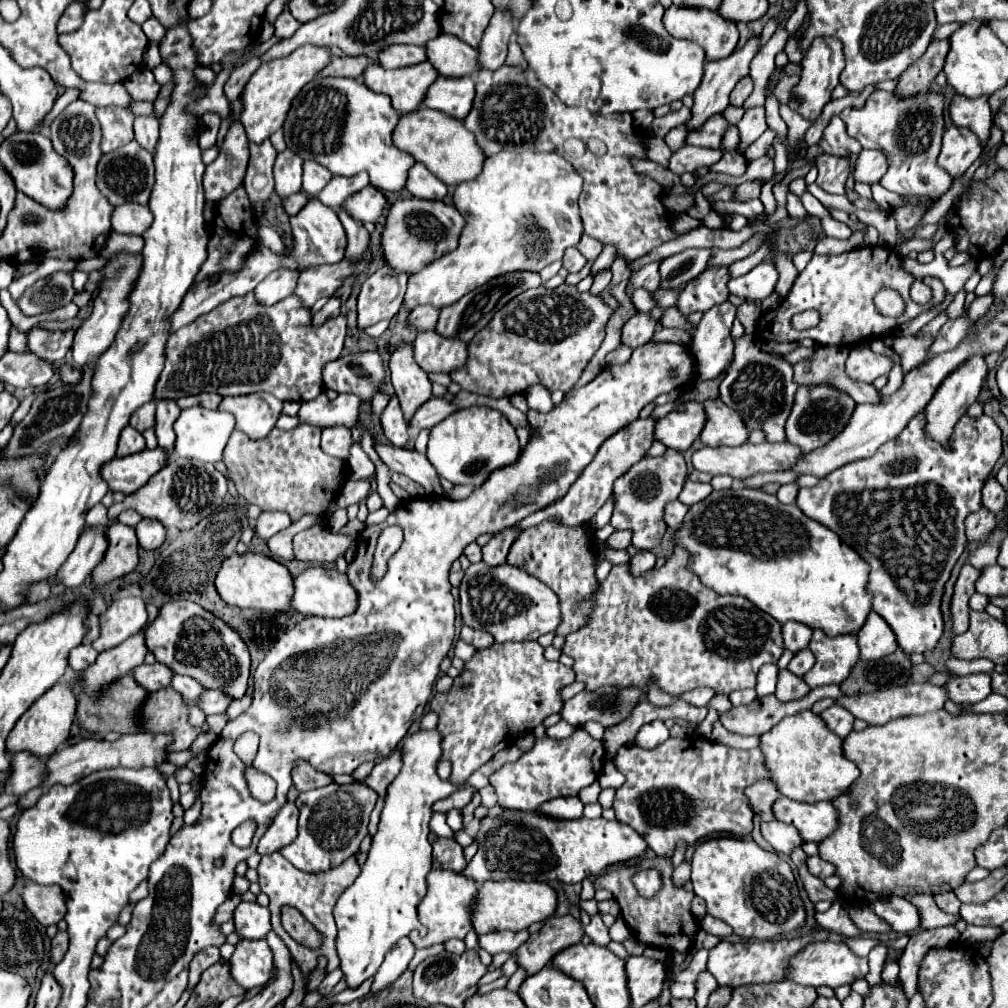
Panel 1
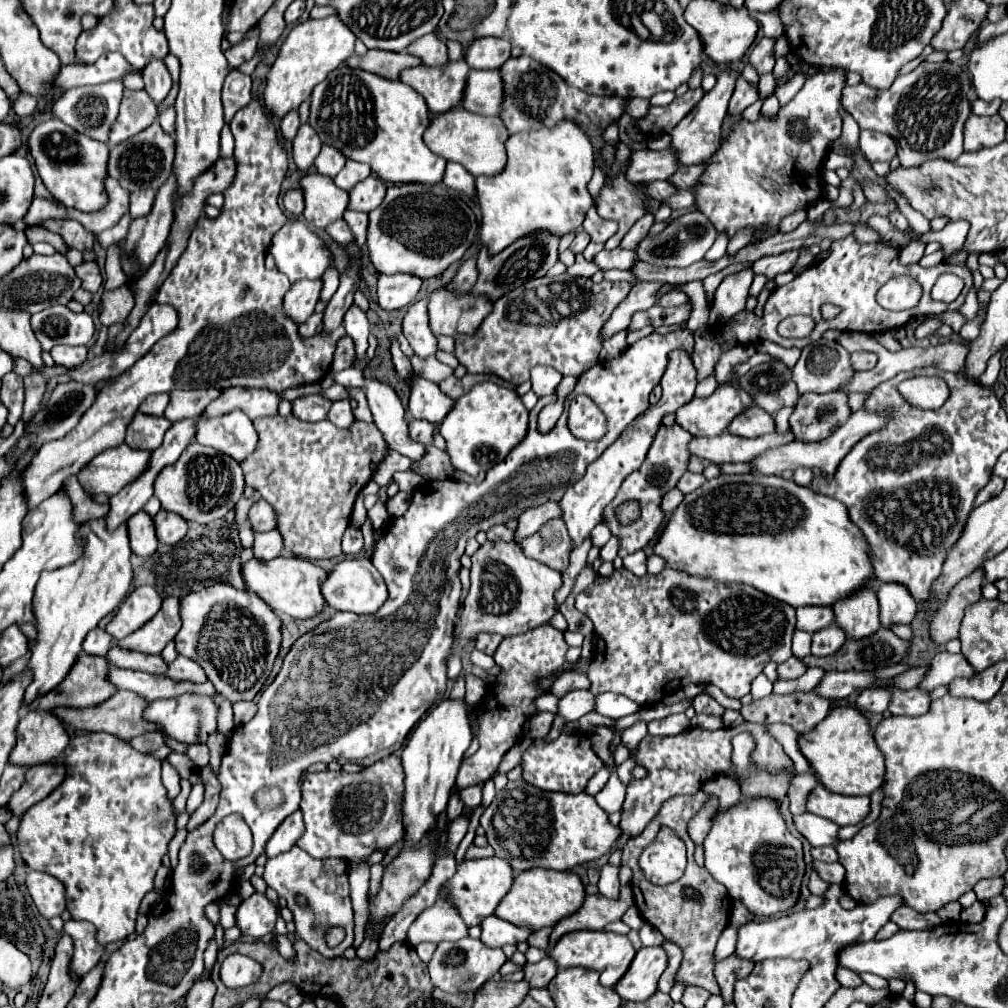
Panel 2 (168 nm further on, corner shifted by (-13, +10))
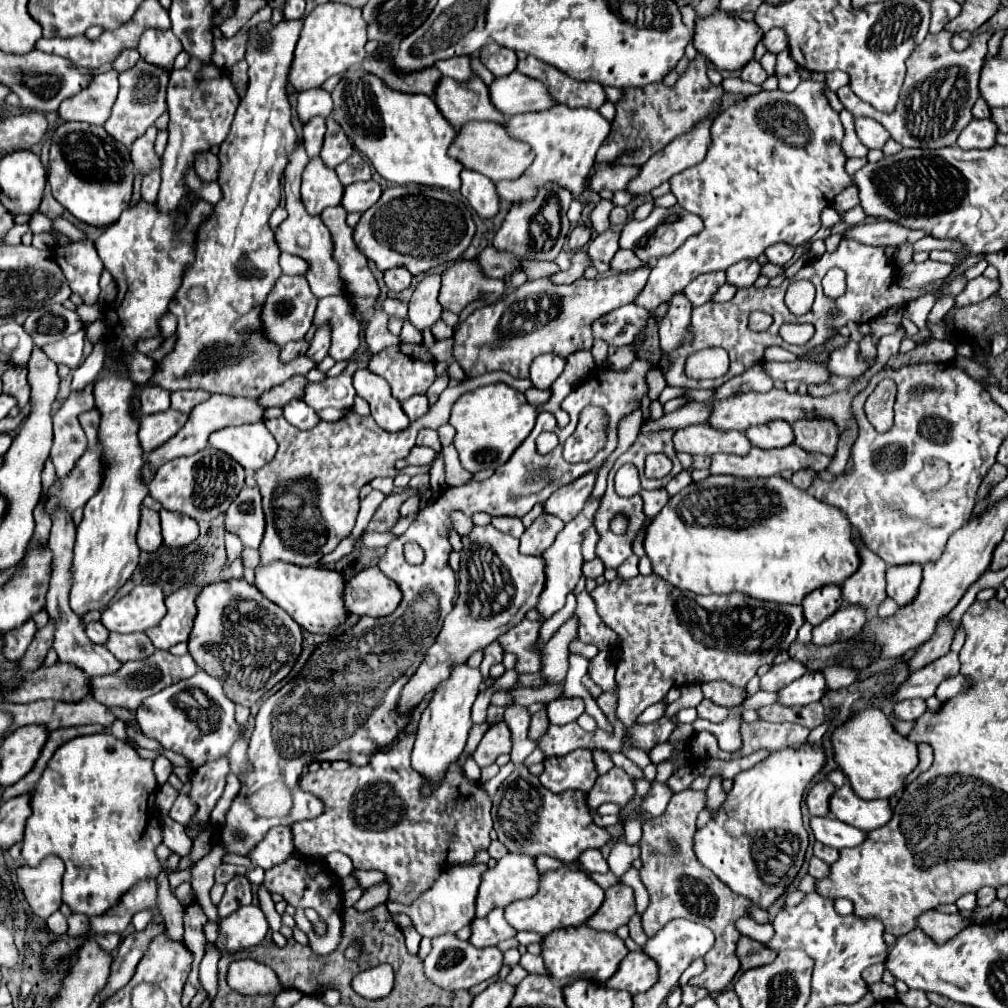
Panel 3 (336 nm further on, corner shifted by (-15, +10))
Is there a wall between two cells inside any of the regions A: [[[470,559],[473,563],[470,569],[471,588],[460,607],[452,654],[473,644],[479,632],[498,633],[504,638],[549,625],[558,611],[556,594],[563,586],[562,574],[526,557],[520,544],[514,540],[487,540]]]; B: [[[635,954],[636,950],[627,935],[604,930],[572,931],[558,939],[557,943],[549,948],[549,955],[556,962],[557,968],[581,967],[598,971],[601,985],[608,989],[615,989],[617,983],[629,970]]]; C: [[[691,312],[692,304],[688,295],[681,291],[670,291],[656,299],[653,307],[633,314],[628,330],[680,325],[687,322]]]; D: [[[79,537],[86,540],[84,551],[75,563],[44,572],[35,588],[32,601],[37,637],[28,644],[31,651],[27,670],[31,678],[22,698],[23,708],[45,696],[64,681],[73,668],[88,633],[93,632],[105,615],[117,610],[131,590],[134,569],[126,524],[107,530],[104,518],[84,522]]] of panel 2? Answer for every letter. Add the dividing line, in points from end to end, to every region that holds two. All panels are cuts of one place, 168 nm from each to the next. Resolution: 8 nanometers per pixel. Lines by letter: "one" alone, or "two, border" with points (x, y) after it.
A: one
B: one
C: two, border (689, 299), (671, 307), (658, 306), (656, 303)
D: one

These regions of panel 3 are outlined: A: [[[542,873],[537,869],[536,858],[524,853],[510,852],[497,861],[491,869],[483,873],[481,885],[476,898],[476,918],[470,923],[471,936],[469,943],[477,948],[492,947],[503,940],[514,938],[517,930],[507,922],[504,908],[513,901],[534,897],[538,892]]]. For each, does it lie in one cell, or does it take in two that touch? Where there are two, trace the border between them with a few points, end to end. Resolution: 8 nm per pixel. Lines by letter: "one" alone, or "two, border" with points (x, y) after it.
A: two, border (503, 908), (500, 906), (495, 907), (485, 916), (476, 917)

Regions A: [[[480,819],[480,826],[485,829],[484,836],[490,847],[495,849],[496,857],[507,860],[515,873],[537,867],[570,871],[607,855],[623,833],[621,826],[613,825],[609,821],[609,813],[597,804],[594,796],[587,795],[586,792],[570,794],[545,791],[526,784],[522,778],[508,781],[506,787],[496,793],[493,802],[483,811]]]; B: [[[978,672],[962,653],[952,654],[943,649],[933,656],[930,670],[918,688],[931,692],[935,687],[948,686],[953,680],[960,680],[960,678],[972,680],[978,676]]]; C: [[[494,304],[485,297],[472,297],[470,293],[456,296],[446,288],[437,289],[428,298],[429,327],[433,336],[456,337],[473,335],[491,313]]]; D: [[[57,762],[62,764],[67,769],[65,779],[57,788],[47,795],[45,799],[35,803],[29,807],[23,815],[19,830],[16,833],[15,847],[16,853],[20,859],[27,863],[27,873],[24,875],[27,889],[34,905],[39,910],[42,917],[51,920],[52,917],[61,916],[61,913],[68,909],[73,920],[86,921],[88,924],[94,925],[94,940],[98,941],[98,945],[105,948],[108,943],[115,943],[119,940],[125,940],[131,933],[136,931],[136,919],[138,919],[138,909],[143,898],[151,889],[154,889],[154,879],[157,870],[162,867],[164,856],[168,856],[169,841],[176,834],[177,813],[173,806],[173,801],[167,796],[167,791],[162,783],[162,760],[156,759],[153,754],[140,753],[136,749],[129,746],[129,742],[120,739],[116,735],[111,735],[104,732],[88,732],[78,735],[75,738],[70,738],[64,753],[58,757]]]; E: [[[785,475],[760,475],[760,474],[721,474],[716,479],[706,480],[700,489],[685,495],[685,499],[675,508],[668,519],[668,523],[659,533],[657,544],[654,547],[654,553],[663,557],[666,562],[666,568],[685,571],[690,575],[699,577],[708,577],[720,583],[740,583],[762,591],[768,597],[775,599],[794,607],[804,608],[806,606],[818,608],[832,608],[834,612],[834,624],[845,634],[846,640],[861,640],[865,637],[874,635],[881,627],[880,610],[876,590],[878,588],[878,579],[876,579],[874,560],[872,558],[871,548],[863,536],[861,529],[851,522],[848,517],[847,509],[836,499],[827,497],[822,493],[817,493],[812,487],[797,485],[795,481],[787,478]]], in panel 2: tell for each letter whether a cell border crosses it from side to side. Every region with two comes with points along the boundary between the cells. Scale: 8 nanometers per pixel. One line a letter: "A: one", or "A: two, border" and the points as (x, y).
A: one
B: one
C: one
D: two, border (29, 870), (46, 872), (54, 876), (64, 886), (66, 908)
E: two, border (875, 590), (864, 589), (858, 591), (846, 599), (838, 600), (832, 607)

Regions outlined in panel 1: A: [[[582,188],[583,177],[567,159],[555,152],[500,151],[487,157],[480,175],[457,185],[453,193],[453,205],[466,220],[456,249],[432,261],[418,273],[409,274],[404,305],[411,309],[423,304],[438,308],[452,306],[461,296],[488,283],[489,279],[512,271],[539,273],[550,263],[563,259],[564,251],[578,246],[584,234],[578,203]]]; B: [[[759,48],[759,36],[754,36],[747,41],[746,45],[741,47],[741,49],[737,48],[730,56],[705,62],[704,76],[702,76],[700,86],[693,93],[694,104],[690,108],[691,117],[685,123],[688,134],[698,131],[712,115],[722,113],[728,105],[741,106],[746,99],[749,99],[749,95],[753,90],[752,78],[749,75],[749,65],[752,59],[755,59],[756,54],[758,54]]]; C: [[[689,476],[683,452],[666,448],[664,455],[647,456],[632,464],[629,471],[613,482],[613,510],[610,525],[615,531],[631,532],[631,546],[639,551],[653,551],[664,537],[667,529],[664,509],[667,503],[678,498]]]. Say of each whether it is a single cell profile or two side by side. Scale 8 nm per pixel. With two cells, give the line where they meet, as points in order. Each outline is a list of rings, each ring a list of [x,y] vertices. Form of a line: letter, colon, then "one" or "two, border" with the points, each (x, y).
A: one
B: two, border (748, 75), (746, 74), (731, 89), (728, 98), (730, 104)
C: one

